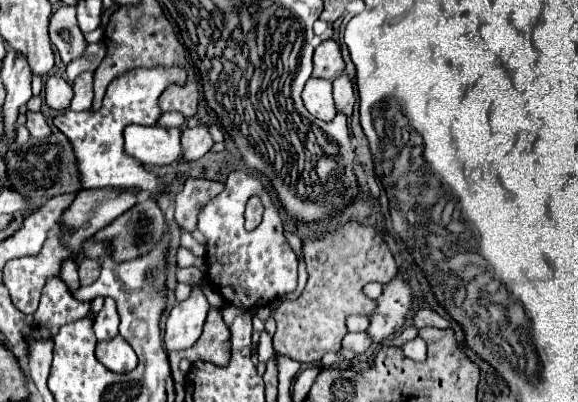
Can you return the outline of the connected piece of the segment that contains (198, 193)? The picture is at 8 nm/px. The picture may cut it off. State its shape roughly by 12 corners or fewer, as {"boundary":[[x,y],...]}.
{"boundary":[[188,178],[176,196],[174,218],[192,232],[200,210],[222,182]]}

